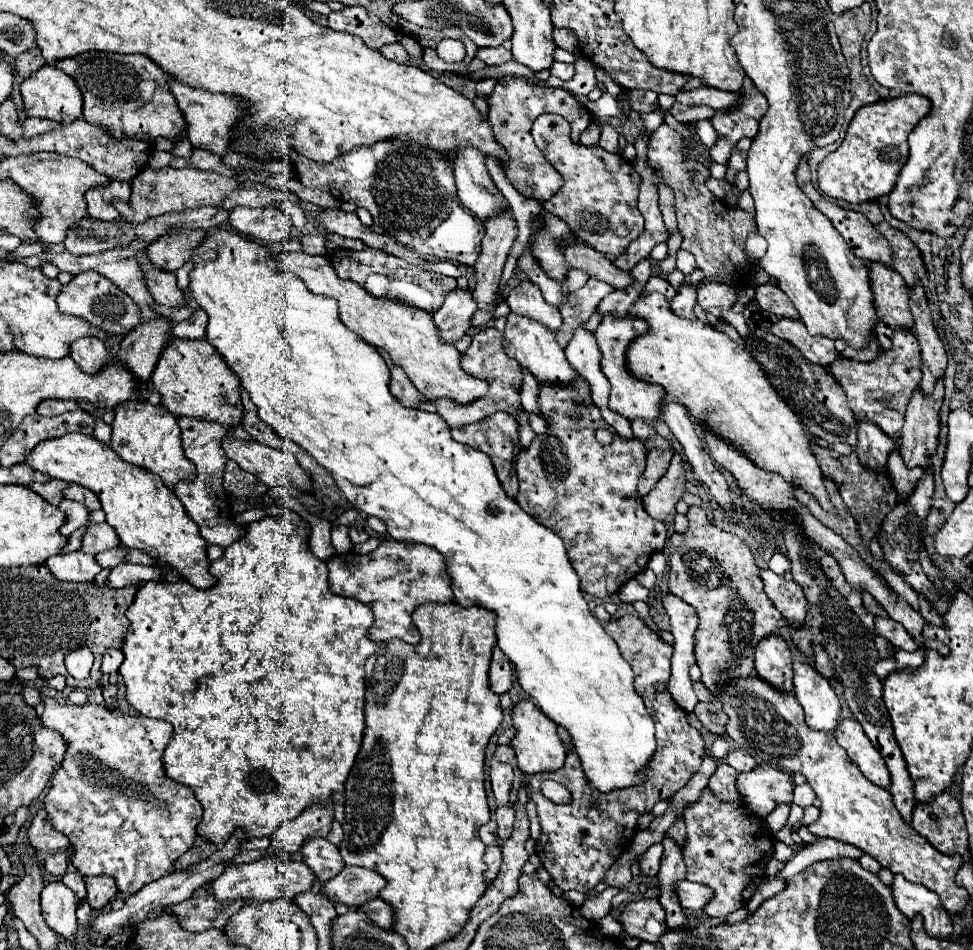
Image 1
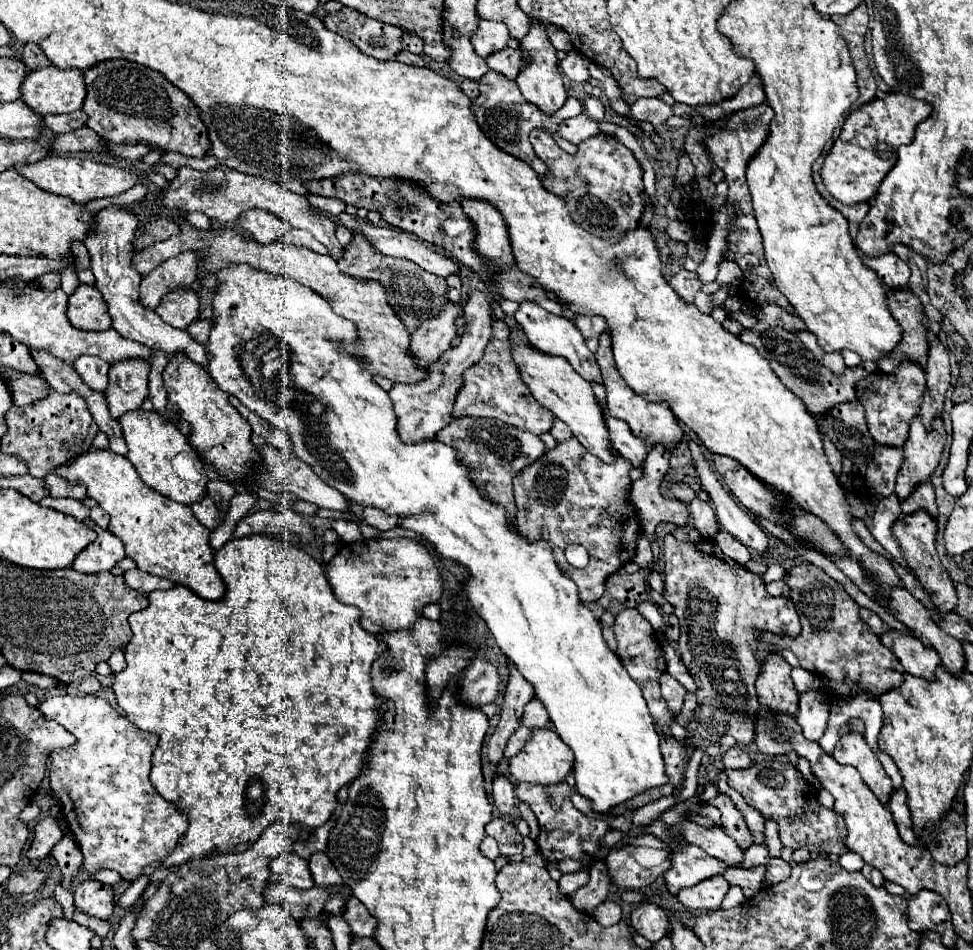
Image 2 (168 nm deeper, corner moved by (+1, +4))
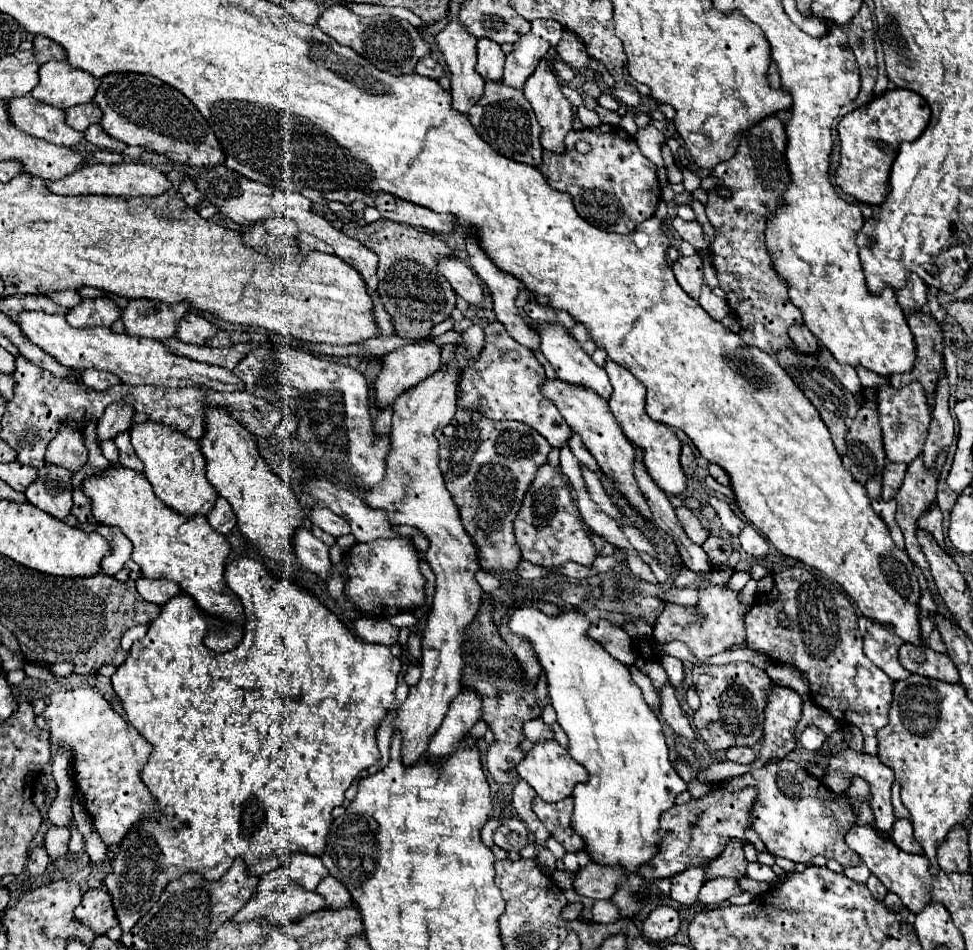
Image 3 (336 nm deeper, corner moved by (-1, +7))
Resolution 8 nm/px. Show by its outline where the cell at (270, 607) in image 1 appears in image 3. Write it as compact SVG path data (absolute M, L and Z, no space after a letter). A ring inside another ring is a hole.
M238 557L236 561L230 561L226 567L226 583L234 583L234 593L240 597L244 605L244 637L238 643L236 649L216 655L204 645L204 637L208 633L208 627L212 625L212 619L202 615L194 601L188 595L172 597L166 605L162 605L160 617L150 623L150 629L146 637L136 641L130 649L130 657L116 669L116 673L110 677L112 689L122 701L122 709L126 713L128 723L152 745L150 761L140 773L142 783L150 789L150 795L156 801L156 809L160 811L160 819L142 819L138 825L134 825L132 833L128 833L114 851L114 857L110 861L112 871L102 879L102 887L110 893L112 905L118 917L118 923L122 931L130 931L138 919L160 899L162 891L170 881L176 881L188 871L210 875L210 879L222 879L224 873L232 867L236 859L242 859L246 863L248 875L254 871L254 851L270 851L274 857L284 863L288 861L292 853L308 853L308 855L322 855L326 849L326 835L332 825L332 809L342 805L346 789L352 785L356 775L372 765L378 763L378 747L376 747L376 725L386 715L386 707L394 699L398 673L400 673L400 661L392 657L390 649L386 645L376 643L364 643L356 635L352 635L350 629L344 627L344 623L332 615L316 597L312 597L308 591L300 589L294 582L288 579L274 579L268 575L266 567L260 561L254 561L250 557Z

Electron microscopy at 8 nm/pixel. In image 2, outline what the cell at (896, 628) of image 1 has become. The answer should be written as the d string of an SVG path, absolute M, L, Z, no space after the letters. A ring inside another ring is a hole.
M898 630L884 632L880 640L898 656L906 672L932 680L934 670L940 664L940 656L936 656L936 650L926 648L918 638L898 632Z

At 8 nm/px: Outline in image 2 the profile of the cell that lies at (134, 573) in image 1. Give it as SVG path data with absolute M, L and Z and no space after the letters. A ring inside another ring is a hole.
M138 568L126 570L126 572L124 572L124 580L126 580L126 584L128 584L130 588L134 588L134 590L138 590L138 592L144 592L144 594L148 594L148 592L152 592L152 590L168 590L168 588L174 586L172 580L164 580L164 578L152 576L152 574L142 572L142 570L138 570Z

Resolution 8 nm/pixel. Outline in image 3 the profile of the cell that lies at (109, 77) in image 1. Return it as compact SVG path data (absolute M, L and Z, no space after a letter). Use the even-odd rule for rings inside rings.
M138 73L102 77L94 101L104 113L102 129L126 145L156 151L174 163L190 167L216 167L224 163L224 151L200 111L180 91L156 77Z

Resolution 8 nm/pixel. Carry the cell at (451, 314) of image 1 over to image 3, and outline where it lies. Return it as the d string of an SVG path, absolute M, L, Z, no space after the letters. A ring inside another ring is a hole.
M416 343L416 345L404 345L400 349L390 351L388 355L382 357L382 371L378 373L378 377L374 379L374 391L376 391L376 407L378 409L386 409L388 405L392 405L396 401L396 397L408 389L412 389L414 385L418 385L420 381L424 381L426 377L434 375L440 367L440 347L434 343Z

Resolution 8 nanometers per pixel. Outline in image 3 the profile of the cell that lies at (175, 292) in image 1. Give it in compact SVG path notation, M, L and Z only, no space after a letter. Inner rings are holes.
M188 313L178 323L178 339L190 345L206 345L218 329L198 313Z

